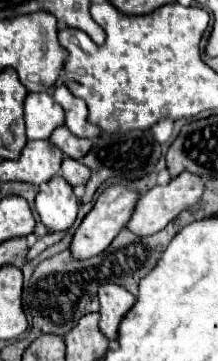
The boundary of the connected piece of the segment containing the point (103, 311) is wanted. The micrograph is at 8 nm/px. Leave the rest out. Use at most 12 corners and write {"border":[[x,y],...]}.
{"border":[[106,283],[100,297],[100,331],[118,339],[118,325],[134,305],[124,287]]}

